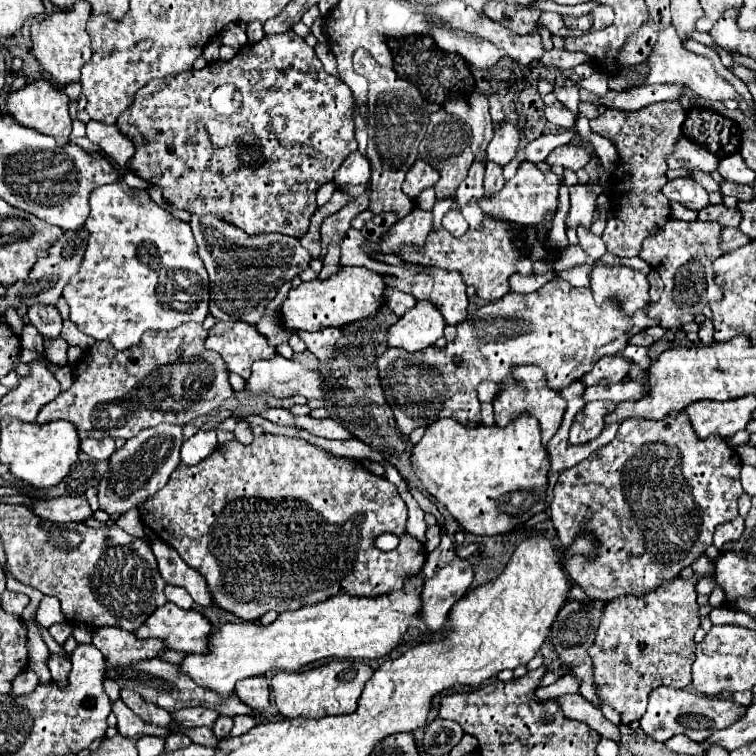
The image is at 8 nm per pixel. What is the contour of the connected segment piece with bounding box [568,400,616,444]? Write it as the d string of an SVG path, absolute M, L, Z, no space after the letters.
M604 400L604 402L590 402L586 404L574 418L572 428L570 428L570 444L586 444L590 440L594 440L596 436L600 436L604 424L602 424L602 416L606 416L606 412L612 412L616 408L616 402L612 400Z

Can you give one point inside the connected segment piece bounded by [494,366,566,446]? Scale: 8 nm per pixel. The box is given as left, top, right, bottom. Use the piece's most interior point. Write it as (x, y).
(531, 395)

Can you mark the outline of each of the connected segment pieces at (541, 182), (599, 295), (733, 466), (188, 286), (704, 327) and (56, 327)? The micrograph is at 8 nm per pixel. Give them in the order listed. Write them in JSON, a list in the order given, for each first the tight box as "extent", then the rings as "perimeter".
[{"extent":[482,162,560,226],"perimeter":[[[524,162],[520,164],[516,176],[504,184],[502,192],[482,198],[482,210],[494,218],[510,220],[520,226],[538,226],[540,222],[544,222],[548,212],[558,210],[558,186],[560,186],[560,180],[552,172],[548,178],[538,168],[534,168],[534,164]]]},{"extent":[590,266,650,316],"perimeter":[[[594,266],[590,278],[596,304],[612,300],[626,316],[634,316],[650,304],[648,280],[642,272],[626,266]]]},{"extent":[550,412,744,602],"perimeter":[[[682,412],[662,420],[624,420],[610,444],[598,448],[576,466],[562,470],[554,484],[550,518],[558,532],[560,546],[566,548],[584,528],[592,530],[600,540],[600,550],[594,560],[566,558],[564,568],[568,576],[590,600],[604,602],[618,596],[644,596],[660,588],[666,580],[680,576],[680,572],[698,560],[712,544],[714,528],[738,516],[736,502],[744,492],[740,486],[740,468],[740,456],[728,448],[720,436],[698,440]]]},{"extent":[62,180,210,350],"perimeter":[[[116,180],[112,184],[106,184],[106,186],[100,186],[100,188],[94,188],[90,192],[90,216],[84,224],[84,228],[88,230],[88,248],[86,248],[86,254],[84,254],[84,260],[80,264],[80,272],[66,284],[64,292],[62,292],[62,298],[68,302],[70,306],[70,320],[86,334],[86,336],[92,336],[94,340],[108,340],[116,350],[128,350],[132,346],[136,346],[140,342],[140,336],[146,332],[146,330],[172,330],[176,328],[178,324],[184,324],[184,322],[204,322],[206,314],[208,314],[208,300],[210,300],[210,292],[208,292],[208,274],[206,274],[206,268],[196,252],[196,242],[194,242],[194,234],[192,234],[192,228],[190,224],[174,218],[168,210],[160,208],[146,190],[134,190],[130,188],[124,180]]]},{"extent":[698,320,716,346],"perimeter":[[[706,320],[704,324],[700,324],[700,332],[698,332],[700,340],[704,346],[712,346],[716,340],[714,340],[714,328],[712,328],[712,320]]]},{"extent":[28,304,62,338],"perimeter":[[[34,304],[28,308],[28,320],[38,328],[38,332],[48,338],[60,338],[62,332],[62,318],[54,306],[44,306],[44,304]]]}]

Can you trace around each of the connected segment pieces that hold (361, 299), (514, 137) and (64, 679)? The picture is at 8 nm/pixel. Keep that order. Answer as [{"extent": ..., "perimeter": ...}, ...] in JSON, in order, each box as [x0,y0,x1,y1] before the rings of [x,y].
[{"extent":[280,266,386,330],"perimeter":[[[342,266],[342,270],[328,280],[312,280],[302,282],[298,288],[292,288],[286,302],[280,308],[284,326],[290,330],[320,330],[322,326],[344,326],[354,320],[362,320],[368,316],[374,316],[386,298],[386,276],[378,274],[374,270],[368,270],[364,266]]]},{"extent":[488,122,520,166],"perimeter":[[[504,122],[500,128],[494,130],[494,138],[492,142],[488,144],[488,160],[498,164],[498,166],[506,166],[514,154],[516,154],[516,148],[520,144],[520,134],[518,134],[518,128]]]},{"extent":[48,654,70,688],"perimeter":[[[52,654],[48,660],[48,668],[52,672],[54,684],[58,684],[60,688],[66,688],[68,686],[68,674],[70,674],[70,660]]]}]

